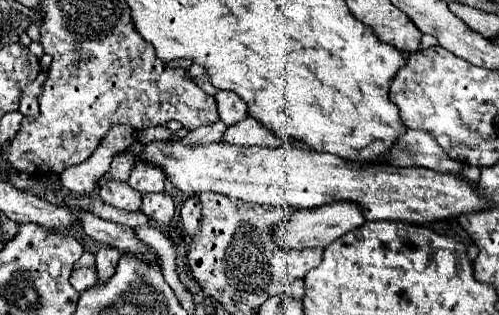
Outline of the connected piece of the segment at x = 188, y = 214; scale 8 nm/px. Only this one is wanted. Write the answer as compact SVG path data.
M199 197L185 199L185 203L181 207L181 219L187 233L189 233L189 237L195 237L199 233L199 229L201 229L201 217L203 217L201 209L203 209L203 205L201 205Z

